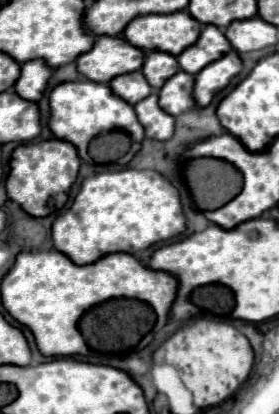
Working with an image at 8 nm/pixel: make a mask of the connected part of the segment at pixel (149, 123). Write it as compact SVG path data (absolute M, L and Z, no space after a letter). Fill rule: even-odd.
M151 93L147 99L139 101L135 105L135 113L141 121L141 125L145 127L145 135L151 139L171 139L173 131L175 131L175 117L165 113L159 107L159 93Z

